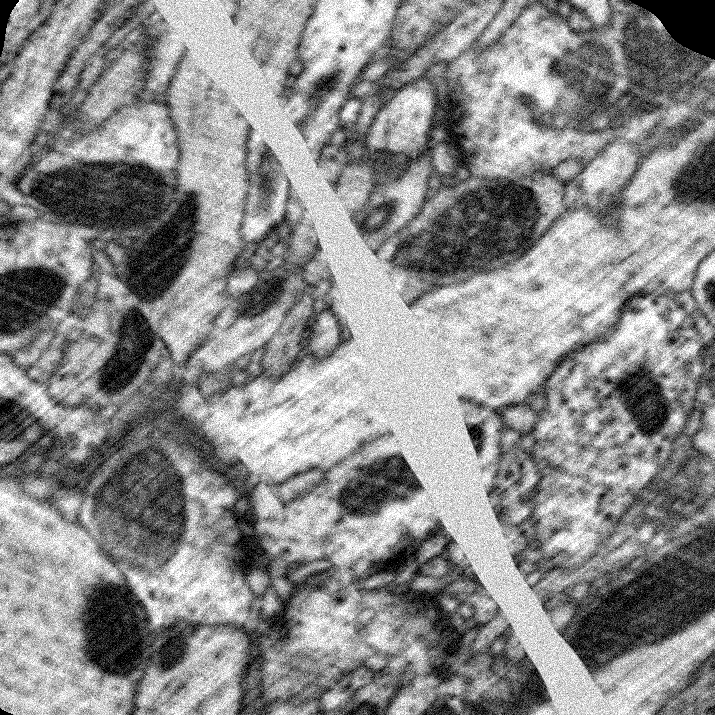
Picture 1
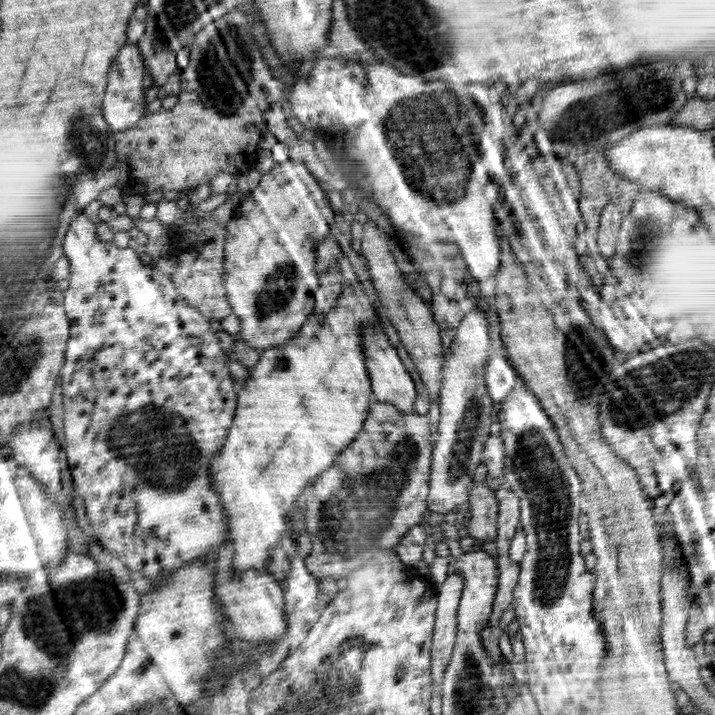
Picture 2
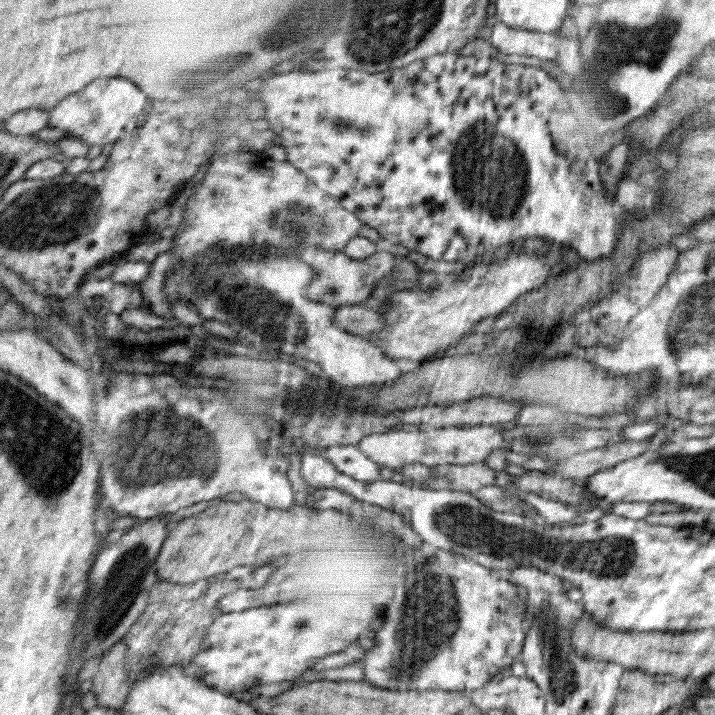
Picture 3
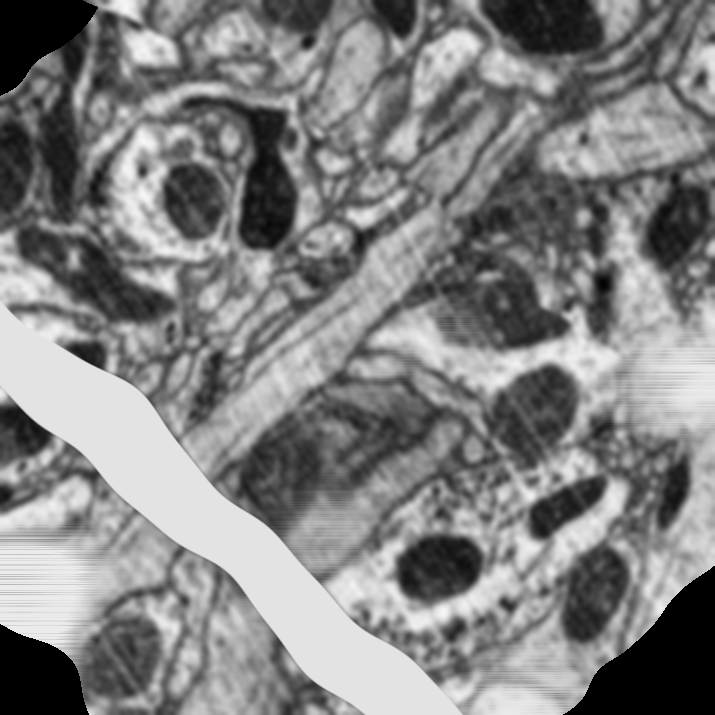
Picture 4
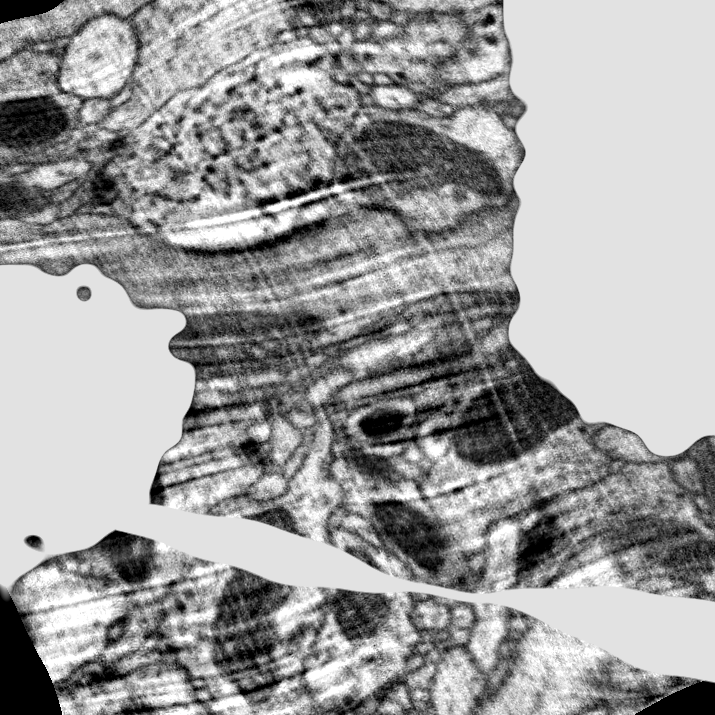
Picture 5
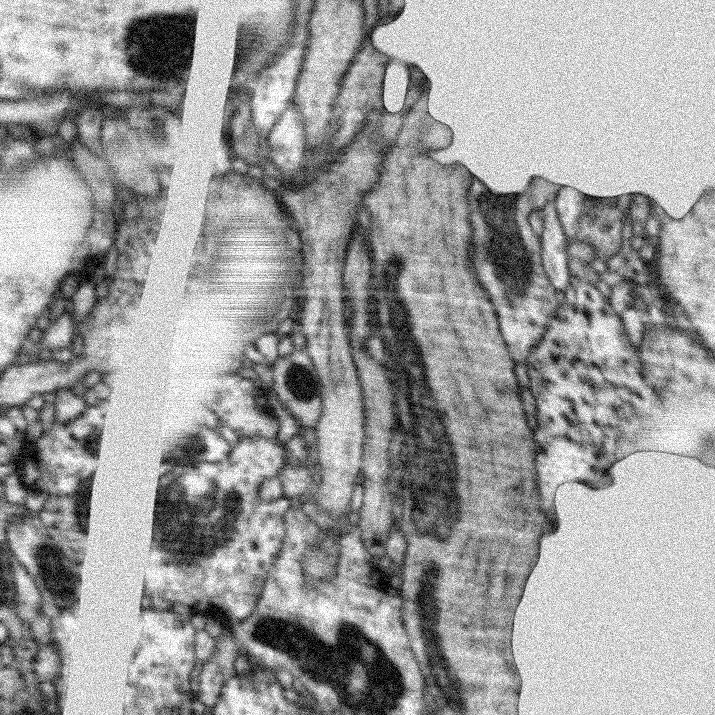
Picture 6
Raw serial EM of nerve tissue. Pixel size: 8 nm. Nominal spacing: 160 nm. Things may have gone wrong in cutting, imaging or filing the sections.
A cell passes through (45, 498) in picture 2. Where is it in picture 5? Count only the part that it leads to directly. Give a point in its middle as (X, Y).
(99, 61)

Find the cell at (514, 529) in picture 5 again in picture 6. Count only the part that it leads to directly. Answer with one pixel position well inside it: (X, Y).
(60, 335)

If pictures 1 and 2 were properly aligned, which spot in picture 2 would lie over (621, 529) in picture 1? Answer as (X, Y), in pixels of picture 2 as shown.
(71, 306)

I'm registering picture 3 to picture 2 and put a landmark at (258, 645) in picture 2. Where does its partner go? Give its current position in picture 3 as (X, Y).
(640, 243)

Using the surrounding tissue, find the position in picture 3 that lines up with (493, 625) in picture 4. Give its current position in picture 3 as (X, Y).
(481, 76)

